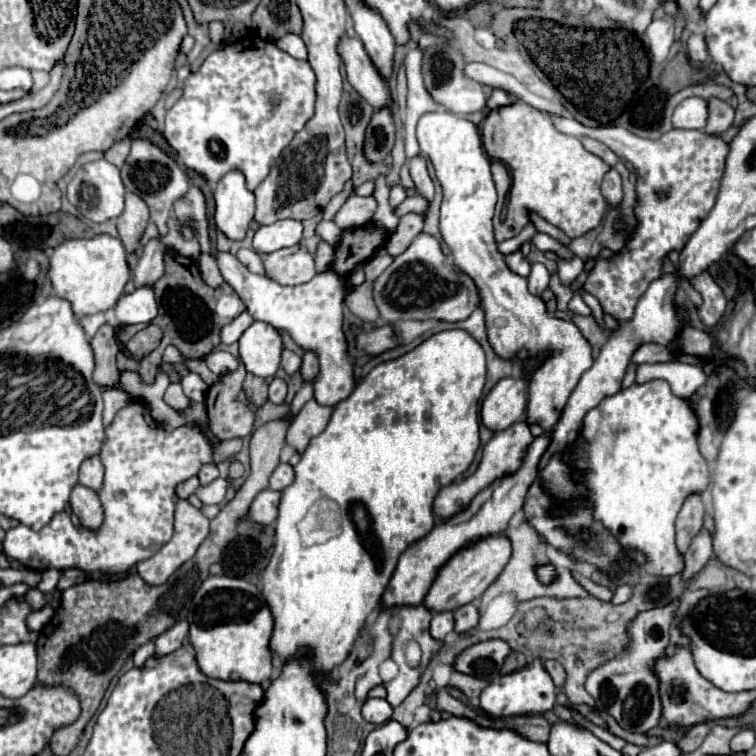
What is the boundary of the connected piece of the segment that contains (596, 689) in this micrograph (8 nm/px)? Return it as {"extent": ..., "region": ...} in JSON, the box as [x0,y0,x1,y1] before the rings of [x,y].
{"extent":[585,601,677,733],"region":[[[677,601],[667,607],[651,609],[639,613],[629,625],[629,643],[625,653],[613,657],[599,665],[587,675],[585,689],[595,697],[597,709],[607,711],[623,729],[635,733],[649,733],[661,723],[661,699],[659,699],[659,679],[655,679],[655,659],[667,655],[669,647],[669,625],[677,611]]]}

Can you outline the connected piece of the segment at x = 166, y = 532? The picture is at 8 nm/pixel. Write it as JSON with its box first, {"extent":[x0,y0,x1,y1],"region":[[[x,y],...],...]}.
{"extent":[3,403,213,573],"region":[[[133,403],[121,409],[111,427],[105,429],[99,457],[105,465],[105,479],[99,491],[105,515],[101,527],[91,531],[83,525],[73,525],[67,513],[59,511],[37,533],[27,525],[7,529],[3,541],[5,555],[35,571],[81,569],[85,573],[127,573],[171,539],[177,483],[197,475],[201,465],[213,461],[207,439],[195,427],[165,431],[149,417],[149,409],[137,413]]]}

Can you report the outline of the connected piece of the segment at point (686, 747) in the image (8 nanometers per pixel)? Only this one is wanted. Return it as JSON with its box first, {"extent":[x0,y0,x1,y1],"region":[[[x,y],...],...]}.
{"extent":[679,723,711,753],"region":[[[699,723],[699,725],[695,725],[693,729],[689,729],[689,731],[685,733],[685,737],[679,741],[679,747],[683,749],[683,753],[691,753],[693,749],[697,749],[697,747],[703,743],[703,739],[707,737],[709,729],[711,729],[709,723]]]}

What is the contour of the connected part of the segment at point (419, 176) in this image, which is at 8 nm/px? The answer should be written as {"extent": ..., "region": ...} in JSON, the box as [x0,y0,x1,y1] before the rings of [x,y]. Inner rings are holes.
{"extent":[409,155,433,201],"region":[[[415,155],[415,159],[409,161],[409,169],[411,169],[411,177],[413,177],[413,183],[415,183],[417,191],[421,195],[425,195],[429,201],[433,201],[433,181],[431,181],[431,177],[427,173],[425,157]]]}

